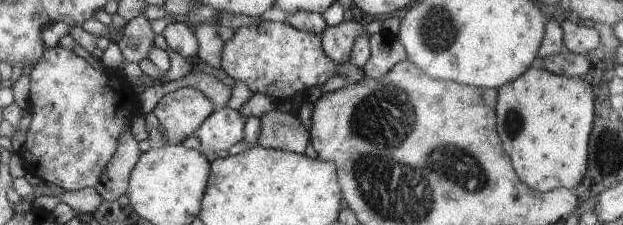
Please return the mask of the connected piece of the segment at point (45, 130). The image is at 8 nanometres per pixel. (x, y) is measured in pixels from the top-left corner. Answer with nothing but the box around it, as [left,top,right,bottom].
[17,45,132,192]

